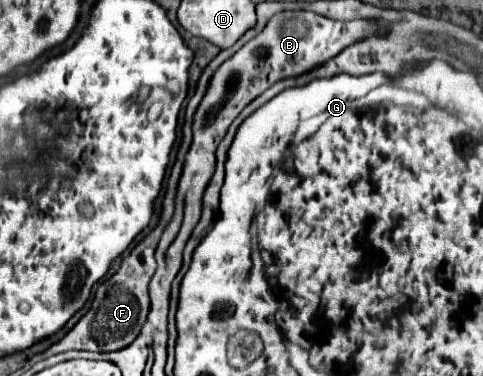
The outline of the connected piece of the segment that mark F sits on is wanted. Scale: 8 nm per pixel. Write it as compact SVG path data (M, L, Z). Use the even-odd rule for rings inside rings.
M163 213L161 223L121 261L121 267L97 287L95 299L91 303L89 313L55 345L51 345L45 353L37 355L35 359L47 359L55 353L61 351L71 351L71 349L85 349L85 351L99 351L99 353L111 353L125 349L135 341L135 337L141 333L141 327L147 321L147 313L151 309L149 303L149 281L157 269L155 261L155 249L161 239L161 233L167 223L167 213Z

